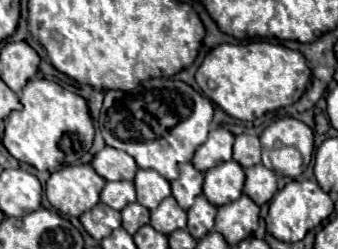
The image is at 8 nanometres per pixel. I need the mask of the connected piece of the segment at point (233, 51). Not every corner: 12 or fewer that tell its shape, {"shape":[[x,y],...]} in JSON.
{"shape":[[268,41],[214,47],[202,93],[254,121],[294,105],[312,71]]}

